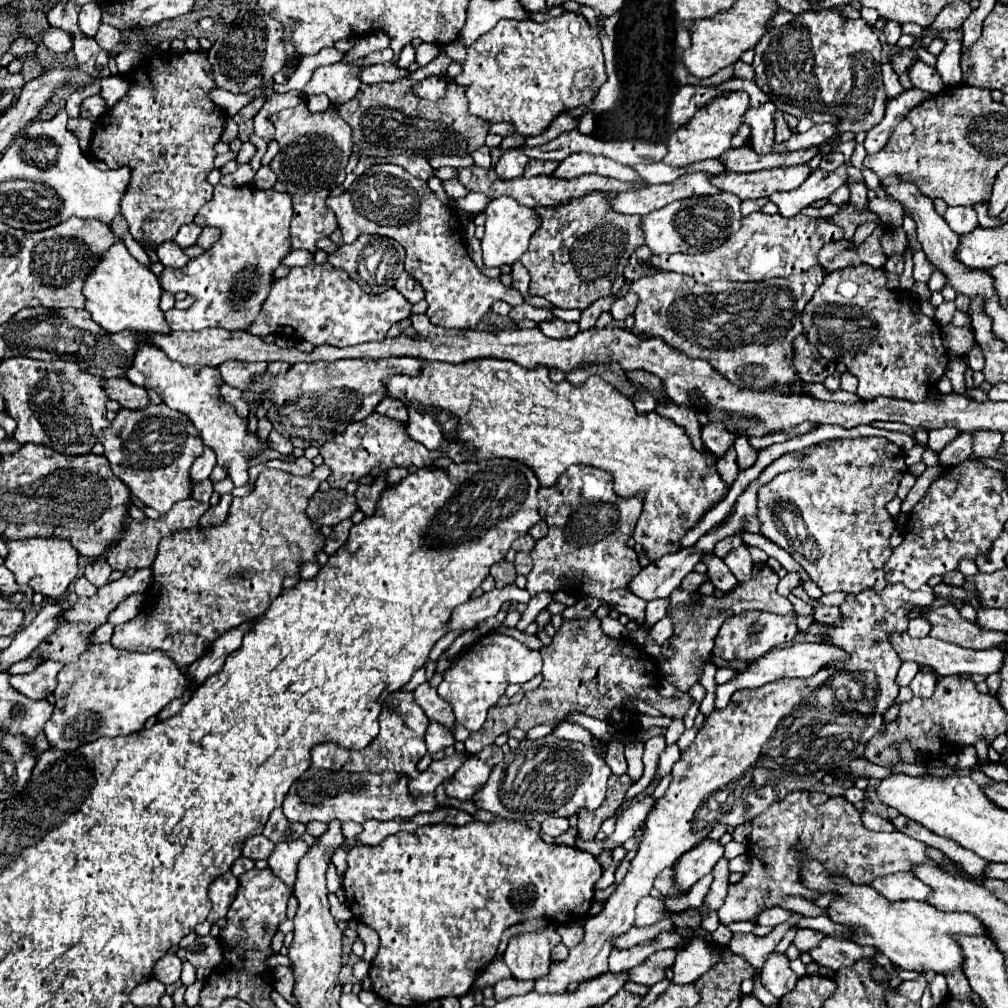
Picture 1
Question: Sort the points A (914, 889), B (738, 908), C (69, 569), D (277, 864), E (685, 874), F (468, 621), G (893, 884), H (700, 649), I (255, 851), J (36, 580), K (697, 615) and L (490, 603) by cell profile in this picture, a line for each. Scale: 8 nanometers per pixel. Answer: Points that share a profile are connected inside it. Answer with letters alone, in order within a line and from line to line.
A G
B
C J
D
E
F L
H K
I

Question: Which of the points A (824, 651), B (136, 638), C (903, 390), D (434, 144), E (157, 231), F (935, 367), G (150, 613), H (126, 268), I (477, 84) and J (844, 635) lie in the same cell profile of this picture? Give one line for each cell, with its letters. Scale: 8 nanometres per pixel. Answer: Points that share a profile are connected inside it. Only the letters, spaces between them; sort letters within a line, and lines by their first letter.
A
B G
C F
D
E
H
I
J

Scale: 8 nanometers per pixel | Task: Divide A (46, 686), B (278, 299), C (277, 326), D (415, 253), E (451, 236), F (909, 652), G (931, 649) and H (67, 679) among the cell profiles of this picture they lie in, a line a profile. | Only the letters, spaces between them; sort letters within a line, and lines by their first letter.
A
B C
D E
F G
H

